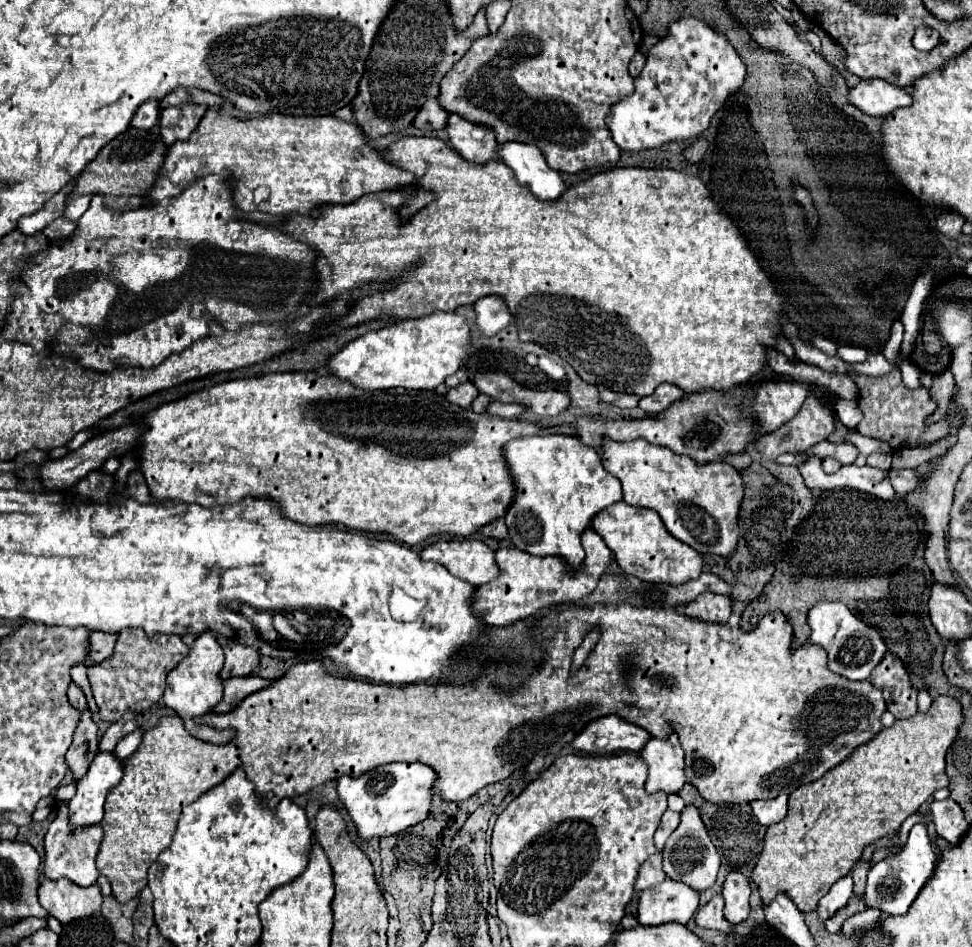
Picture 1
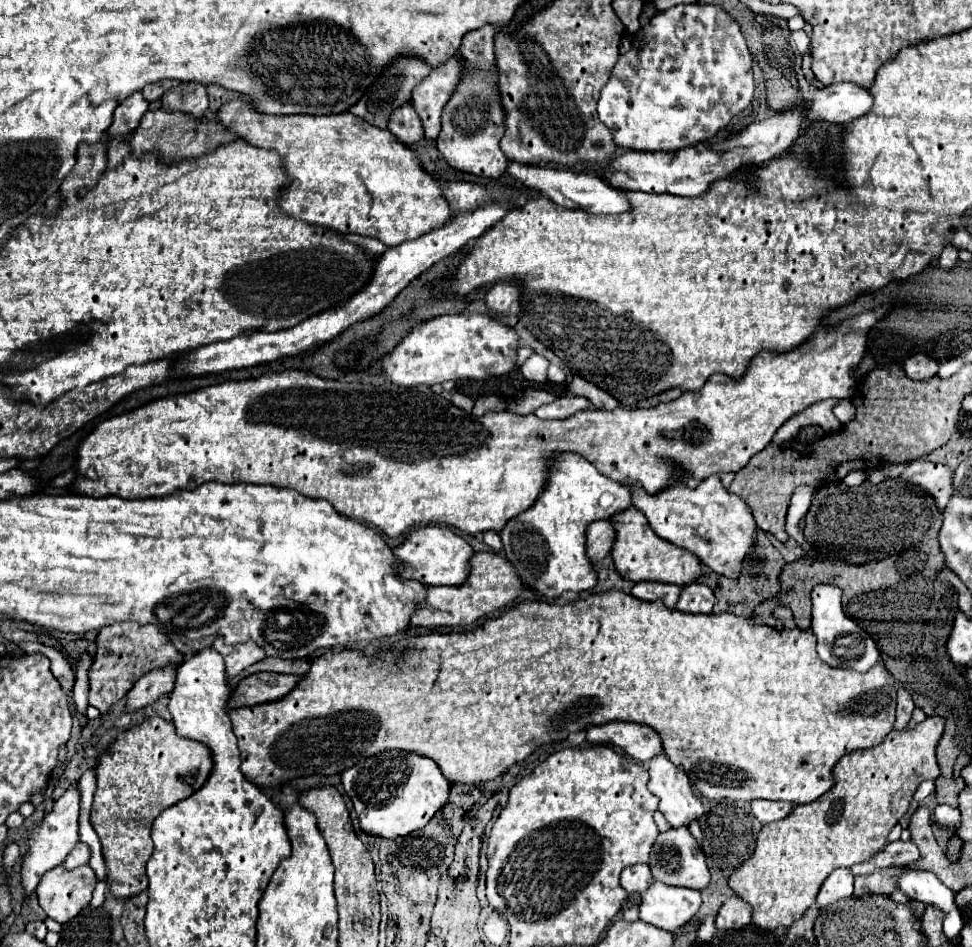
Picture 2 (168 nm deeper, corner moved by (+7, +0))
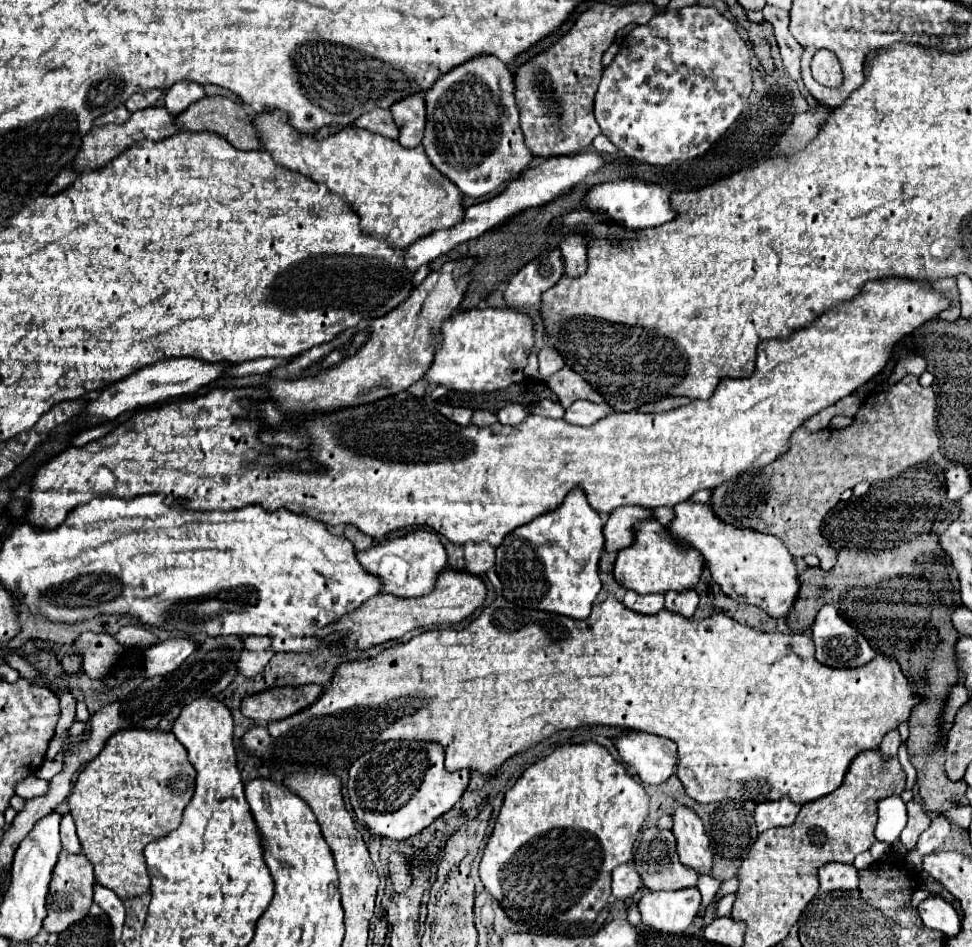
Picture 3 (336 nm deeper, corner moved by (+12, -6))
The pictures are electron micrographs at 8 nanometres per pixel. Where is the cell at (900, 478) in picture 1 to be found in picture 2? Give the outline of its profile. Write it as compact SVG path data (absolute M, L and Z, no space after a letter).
M926 459L910 463L904 473L904 479L928 491L936 499L940 509L944 509L952 497L952 477L954 473L946 465L932 463Z

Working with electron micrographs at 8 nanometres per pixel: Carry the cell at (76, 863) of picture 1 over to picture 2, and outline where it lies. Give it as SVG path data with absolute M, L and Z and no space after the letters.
M78 843L70 851L70 855L66 857L64 867L66 869L74 869L74 867L80 867L80 865L86 865L88 861L90 861L90 847L86 843Z

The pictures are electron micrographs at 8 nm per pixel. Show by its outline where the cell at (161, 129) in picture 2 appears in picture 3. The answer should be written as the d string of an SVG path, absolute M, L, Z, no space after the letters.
M205 97L197 103L193 103L187 111L173 117L173 125L177 129L185 131L211 131L221 137L225 137L235 149L261 149L261 143L253 131L253 125L249 125L249 113L245 107L235 105L231 99L225 97Z

